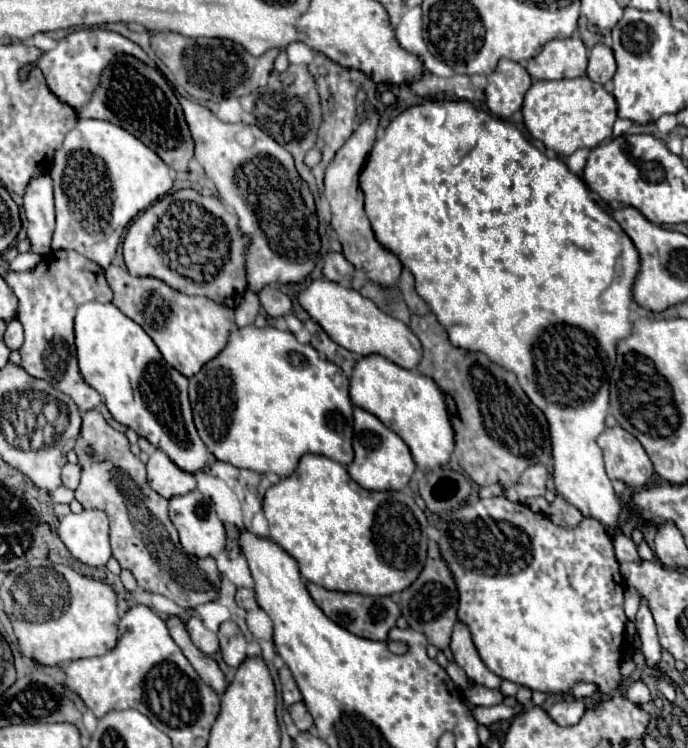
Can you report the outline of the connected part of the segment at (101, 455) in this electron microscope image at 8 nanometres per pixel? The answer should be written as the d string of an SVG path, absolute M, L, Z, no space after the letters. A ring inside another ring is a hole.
M89 410L83 416L75 452L81 466L81 484L75 498L85 510L103 510L107 514L111 550L121 568L131 570L143 590L163 594L181 608L195 608L215 600L221 582L215 560L191 558L181 552L177 530L167 516L167 500L149 488L145 464L131 454L127 436L111 428L97 410ZM121 484L131 484L129 488L135 494L127 494Z

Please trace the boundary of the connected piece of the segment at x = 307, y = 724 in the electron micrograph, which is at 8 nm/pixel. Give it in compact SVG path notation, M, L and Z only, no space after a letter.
M295 702L295 706L291 706L291 708L289 708L289 712L291 712L291 718L293 718L295 726L297 726L301 732L305 732L305 730L313 728L311 714L307 712L307 708L305 708L305 704L303 704L303 702Z

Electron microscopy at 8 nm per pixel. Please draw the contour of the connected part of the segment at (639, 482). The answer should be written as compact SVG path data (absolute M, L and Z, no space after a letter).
M619 424L599 434L597 446L603 450L605 470L611 480L621 480L629 488L641 488L653 478L653 462L641 442Z

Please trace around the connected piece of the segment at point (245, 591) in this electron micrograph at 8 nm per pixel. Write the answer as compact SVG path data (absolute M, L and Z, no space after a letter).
M239 588L237 590L237 594L235 594L235 602L241 606L241 608L245 608L245 610L255 610L255 608L259 608L257 606L257 602L255 602L255 594L253 594L253 590L249 590L249 588Z

